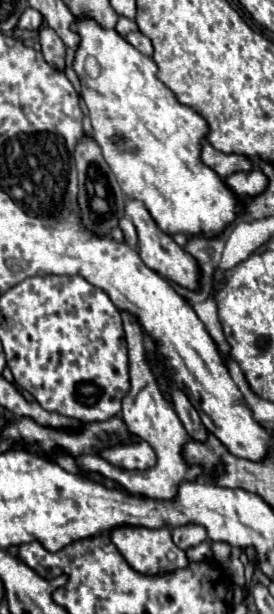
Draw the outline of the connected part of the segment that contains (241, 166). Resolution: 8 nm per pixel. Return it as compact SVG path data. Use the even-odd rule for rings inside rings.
M206 140L202 142L202 154L200 156L202 156L202 162L208 168L212 168L220 178L226 178L226 176L230 176L234 172L252 168L250 158L238 156L238 154L222 154L216 148L212 148Z

